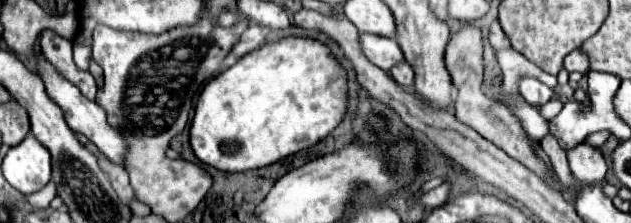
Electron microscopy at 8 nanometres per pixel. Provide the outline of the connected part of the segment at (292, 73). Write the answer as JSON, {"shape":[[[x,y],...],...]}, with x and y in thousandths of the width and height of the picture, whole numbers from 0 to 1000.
{"shape":[[[452,166],[382,256],[319,408],[300,578],[309,704],[347,767],[414,758],[496,659],[521,605],[550,489],[550,345],[521,220],[496,175]]]}

